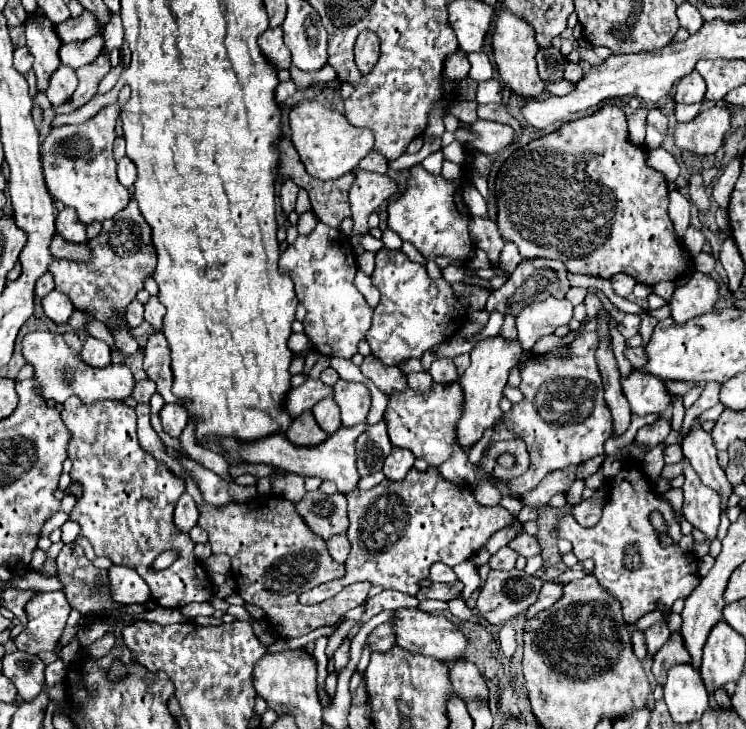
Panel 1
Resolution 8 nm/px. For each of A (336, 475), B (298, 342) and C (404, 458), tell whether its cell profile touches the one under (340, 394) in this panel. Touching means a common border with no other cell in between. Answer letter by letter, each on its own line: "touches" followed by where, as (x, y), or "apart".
A: touches (353, 425)
B: apart
C: apart

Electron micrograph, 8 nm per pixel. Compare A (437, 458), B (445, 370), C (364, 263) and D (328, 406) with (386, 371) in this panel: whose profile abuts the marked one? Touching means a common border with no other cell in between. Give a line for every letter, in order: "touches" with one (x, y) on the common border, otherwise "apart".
A: touches (399, 390)
B: apart
C: apart
D: apart

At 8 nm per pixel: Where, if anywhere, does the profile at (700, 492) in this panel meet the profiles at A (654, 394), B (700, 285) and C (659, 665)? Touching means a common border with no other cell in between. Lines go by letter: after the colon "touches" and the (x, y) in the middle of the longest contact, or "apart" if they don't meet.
A: apart
B: apart
C: apart

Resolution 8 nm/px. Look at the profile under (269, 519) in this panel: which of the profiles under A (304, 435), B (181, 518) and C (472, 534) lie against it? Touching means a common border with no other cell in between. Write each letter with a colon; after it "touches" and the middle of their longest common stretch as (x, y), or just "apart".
A: apart
B: touches (198, 514)
C: touches (329, 581)

